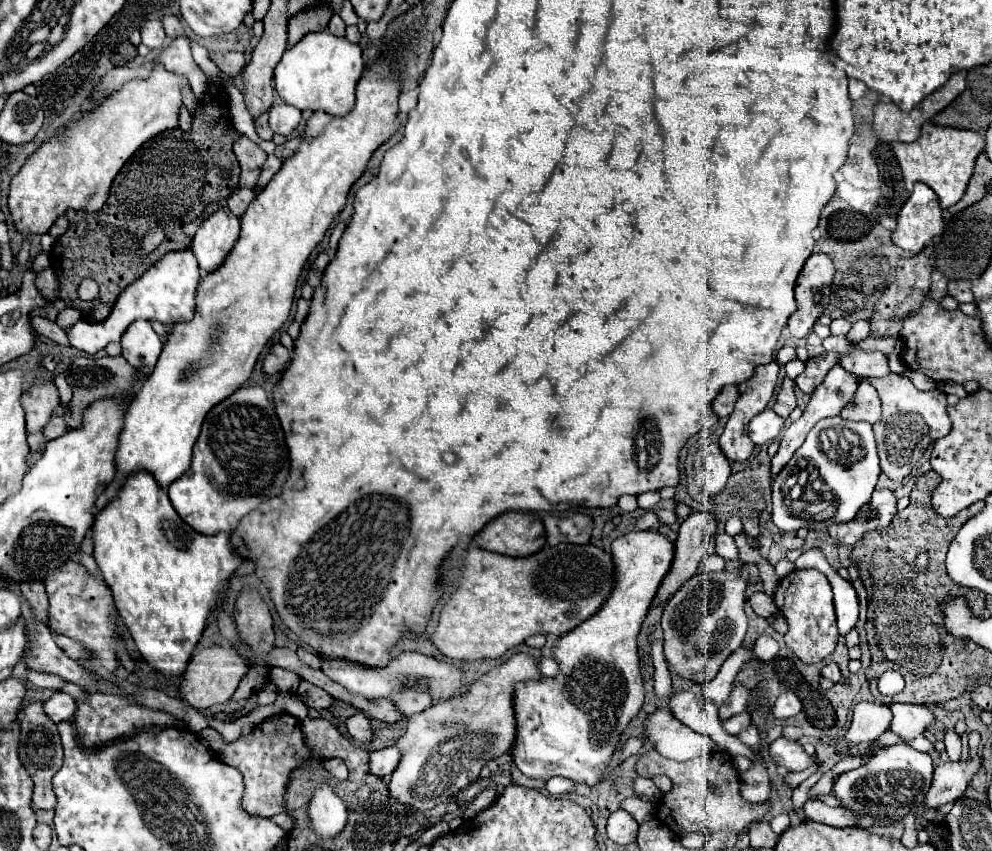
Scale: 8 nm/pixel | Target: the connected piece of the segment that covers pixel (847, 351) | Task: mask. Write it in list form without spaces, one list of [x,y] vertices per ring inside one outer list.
[[[829,336],[822,341],[825,350],[839,354],[839,364],[859,378],[883,378],[889,372],[887,356],[883,352],[865,352],[857,348],[847,336]]]

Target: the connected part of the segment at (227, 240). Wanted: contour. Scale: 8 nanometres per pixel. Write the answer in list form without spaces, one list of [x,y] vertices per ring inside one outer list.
[[[227,206],[215,210],[209,218],[203,220],[191,244],[191,250],[199,260],[203,276],[215,270],[227,258],[237,236],[239,236],[239,218]]]

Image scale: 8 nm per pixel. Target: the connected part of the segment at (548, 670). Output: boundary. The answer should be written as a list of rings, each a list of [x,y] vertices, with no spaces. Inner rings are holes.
[[[541,656],[541,658],[539,658],[537,668],[543,672],[543,676],[555,676],[555,674],[559,672],[559,668],[557,668],[555,660],[553,660],[553,658],[545,658],[545,656]]]

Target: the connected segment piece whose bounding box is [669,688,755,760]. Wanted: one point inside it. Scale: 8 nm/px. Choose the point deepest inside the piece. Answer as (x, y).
(690, 707)

